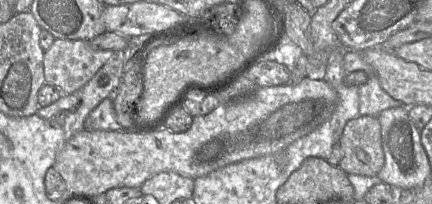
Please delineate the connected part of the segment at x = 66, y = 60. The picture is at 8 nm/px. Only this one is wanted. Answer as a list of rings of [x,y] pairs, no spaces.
[[[55,39],[43,56],[45,81],[59,87],[63,94],[71,94],[82,88],[113,55],[114,51],[92,48],[89,41]]]

